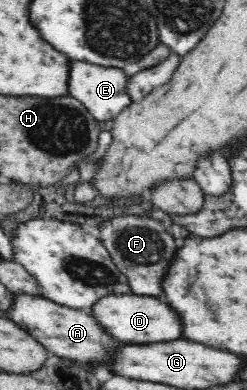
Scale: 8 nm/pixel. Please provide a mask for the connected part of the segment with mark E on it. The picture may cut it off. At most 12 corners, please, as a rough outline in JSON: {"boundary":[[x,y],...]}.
{"boundary":[[72,62],[70,94],[99,121],[130,106],[122,68]]}

